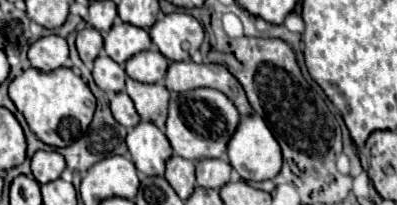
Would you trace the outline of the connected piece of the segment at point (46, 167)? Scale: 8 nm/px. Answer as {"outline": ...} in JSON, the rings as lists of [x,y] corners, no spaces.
{"outline":[[[39,150],[31,158],[31,170],[39,184],[53,182],[65,170],[65,158],[55,150]]]}

